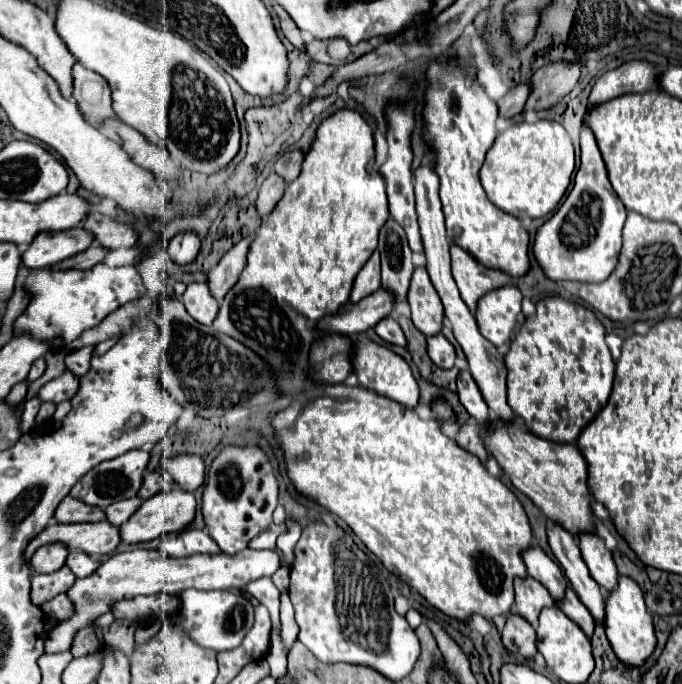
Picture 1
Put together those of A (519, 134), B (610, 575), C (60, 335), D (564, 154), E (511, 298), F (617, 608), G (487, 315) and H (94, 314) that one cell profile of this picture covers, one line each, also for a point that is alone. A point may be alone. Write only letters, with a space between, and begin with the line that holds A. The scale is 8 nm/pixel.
A D
B
C H
E G
F

